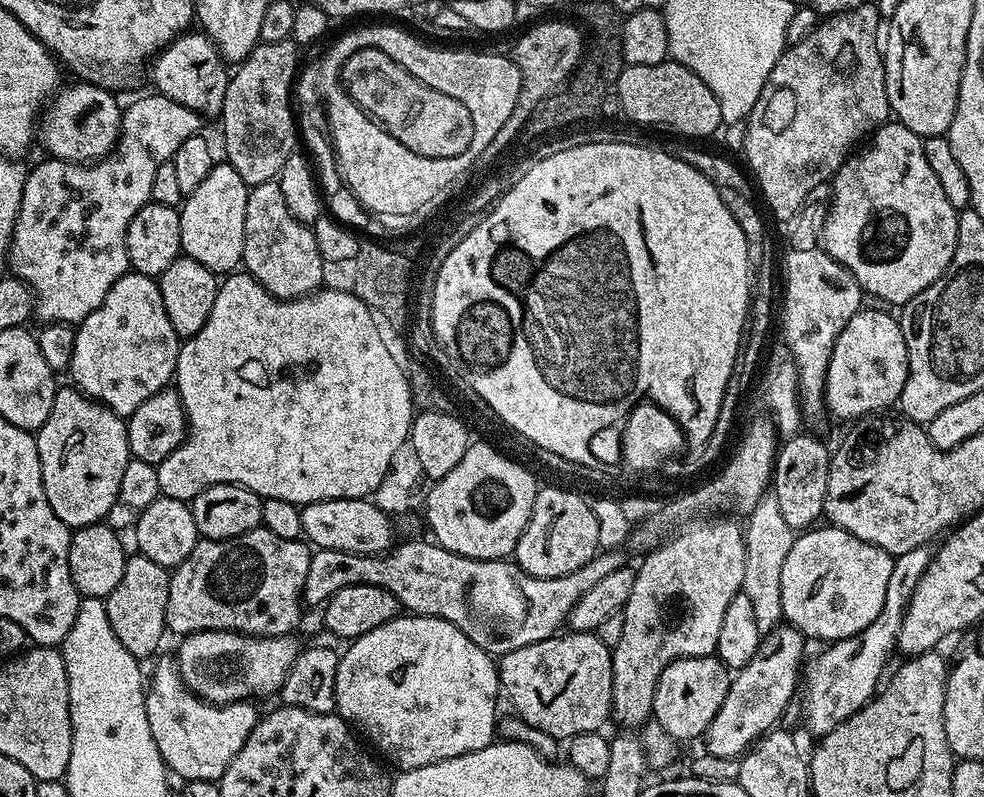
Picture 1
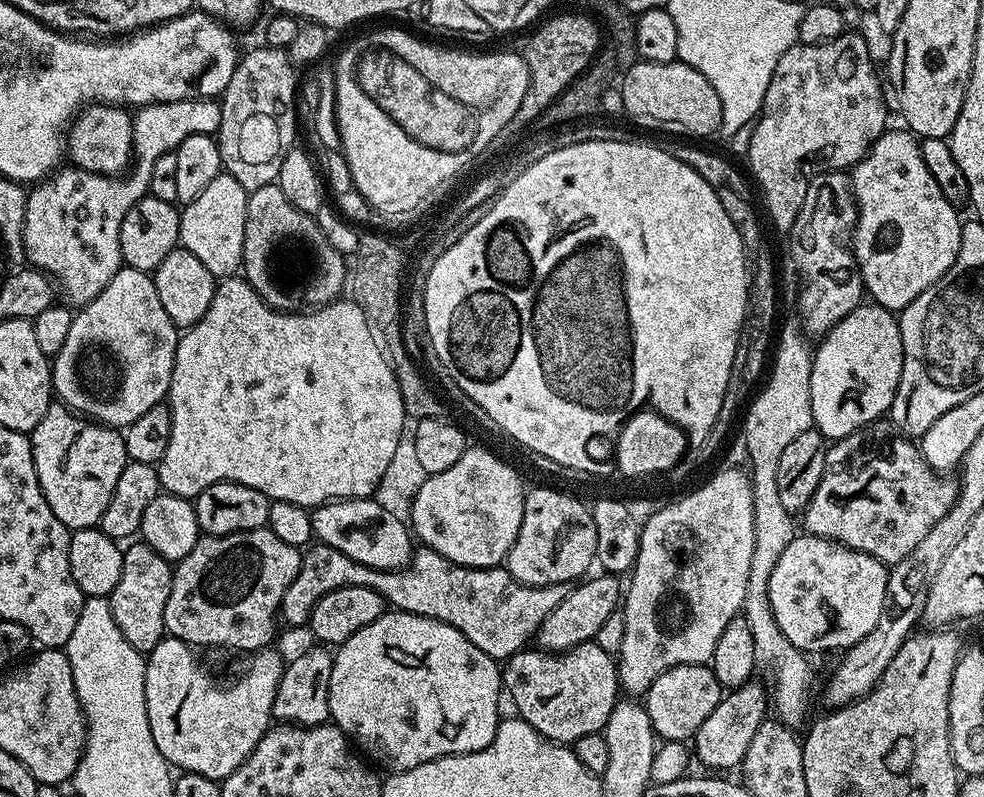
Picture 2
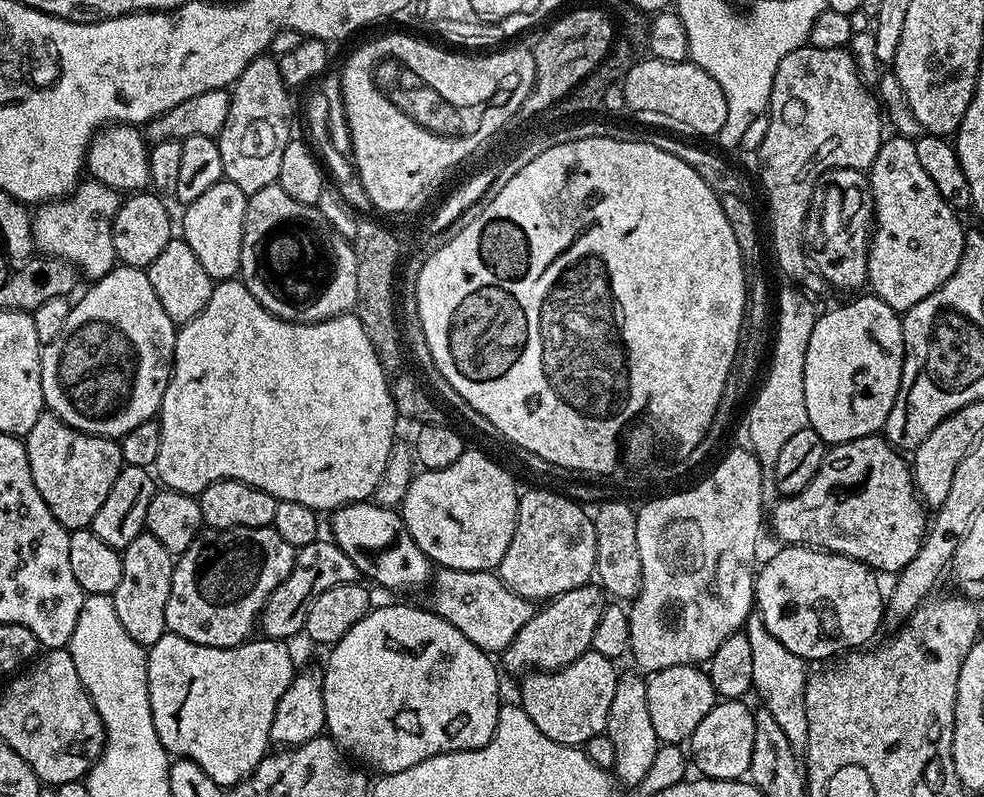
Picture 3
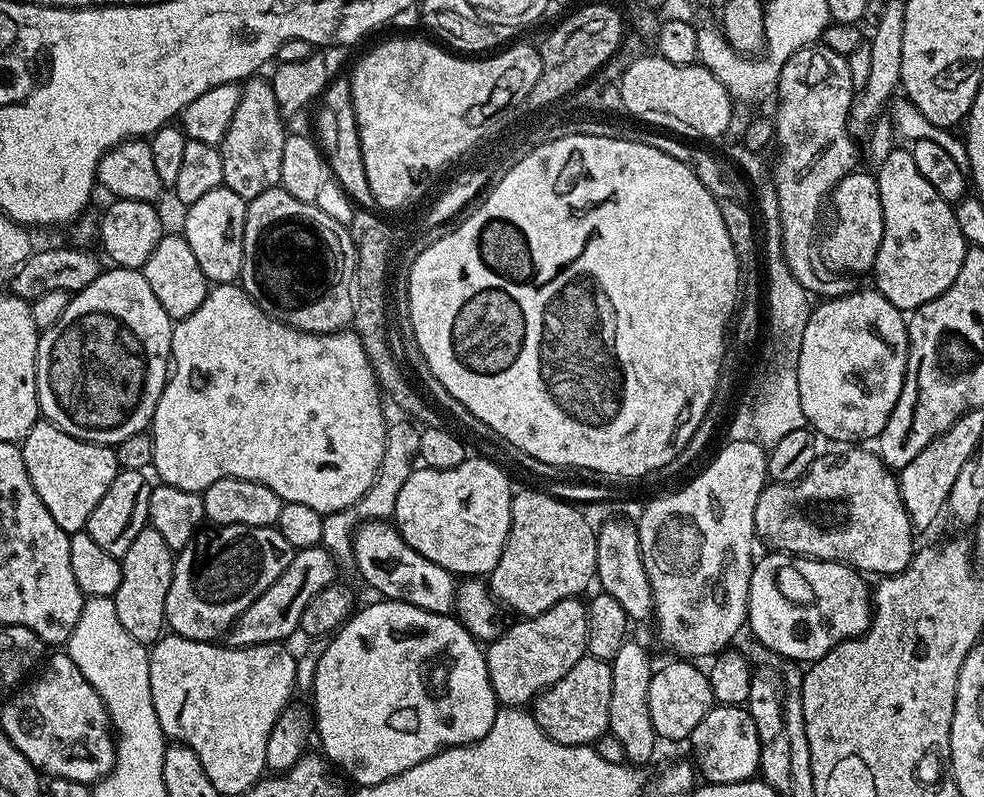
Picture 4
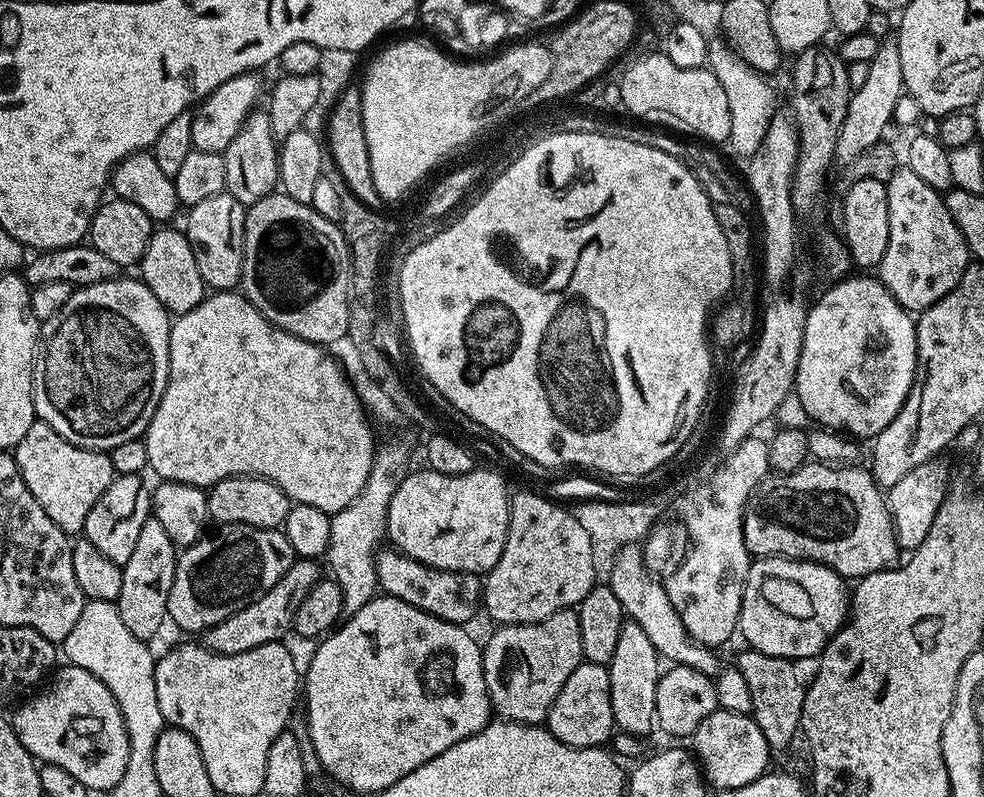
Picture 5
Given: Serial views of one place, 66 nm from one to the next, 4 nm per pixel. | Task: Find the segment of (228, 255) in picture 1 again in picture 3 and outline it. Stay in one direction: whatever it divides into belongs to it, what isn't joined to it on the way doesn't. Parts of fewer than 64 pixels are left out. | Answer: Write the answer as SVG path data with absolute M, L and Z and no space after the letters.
M222 179L206 194L194 198L184 209L184 232L182 238L194 250L198 262L202 262L202 270L213 282L233 279L240 270L240 255L242 254L242 234L248 196L234 182Z

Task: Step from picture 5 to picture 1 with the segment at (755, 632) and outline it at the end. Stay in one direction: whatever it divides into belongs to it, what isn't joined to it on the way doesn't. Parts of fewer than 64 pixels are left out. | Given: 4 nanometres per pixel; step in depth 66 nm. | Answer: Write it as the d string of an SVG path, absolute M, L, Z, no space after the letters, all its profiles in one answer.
M813 526L801 531L796 536L794 546L790 546L790 554L786 554L786 562L782 565L782 610L784 620L791 627L797 628L801 636L809 641L831 642L850 638L866 630L866 626L878 618L886 602L886 585L890 583L894 558L886 550L870 542L862 542L846 530L831 526L820 527Z

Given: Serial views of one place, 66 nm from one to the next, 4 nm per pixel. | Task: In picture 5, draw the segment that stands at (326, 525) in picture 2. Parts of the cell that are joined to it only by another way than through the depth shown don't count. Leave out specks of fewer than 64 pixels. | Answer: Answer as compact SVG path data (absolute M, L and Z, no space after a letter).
M384 546L375 553L375 567L377 570L377 582L379 591L386 596L398 598L400 603L414 606L417 612L430 614L433 620L444 620L450 626L467 625L467 620L472 620L476 616L476 608L482 604L482 580L474 572L451 572L441 568L431 568L406 554L396 551L391 546Z

